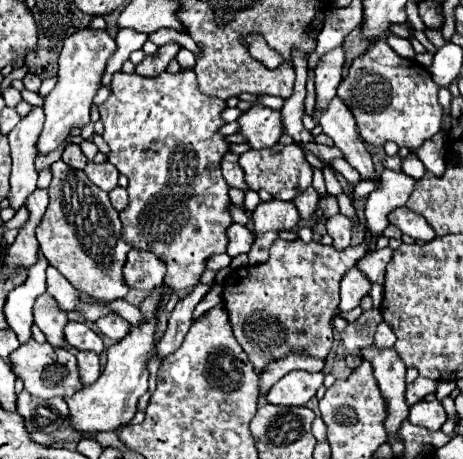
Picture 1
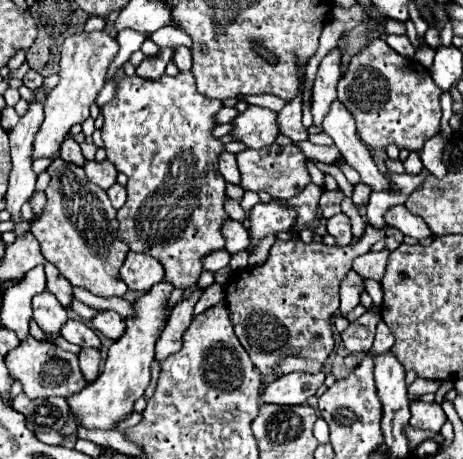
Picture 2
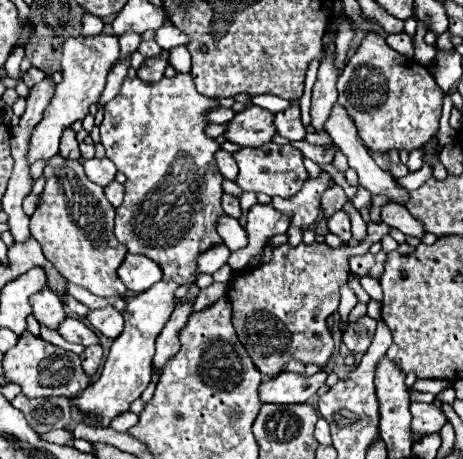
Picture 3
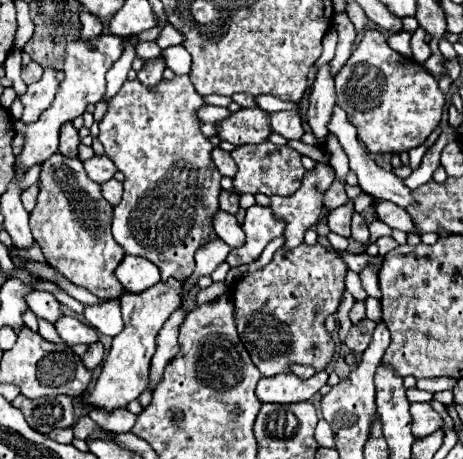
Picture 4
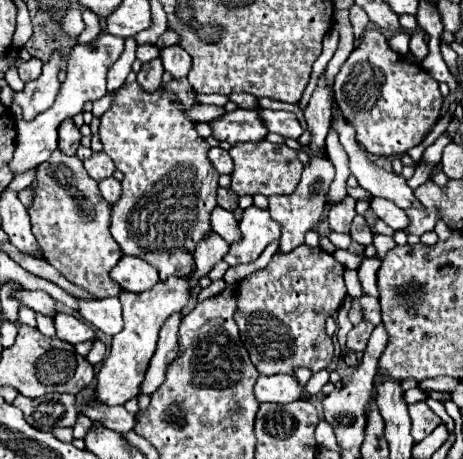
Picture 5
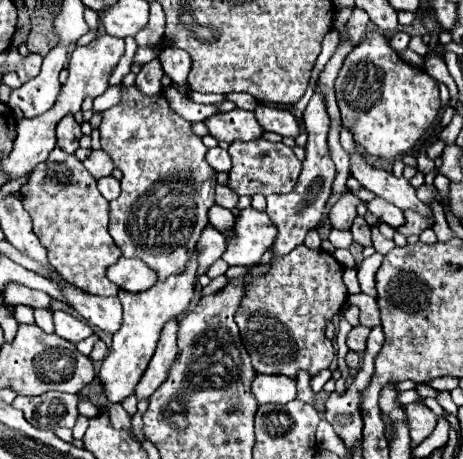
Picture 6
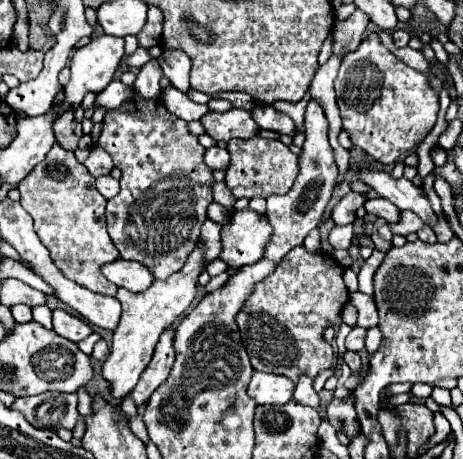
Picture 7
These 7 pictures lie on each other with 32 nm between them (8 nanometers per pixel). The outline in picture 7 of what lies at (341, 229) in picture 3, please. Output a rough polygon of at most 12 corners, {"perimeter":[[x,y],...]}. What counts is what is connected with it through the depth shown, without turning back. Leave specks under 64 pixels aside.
{"perimeter":[[348,192],[330,218],[336,226],[352,224],[356,210],[366,200],[358,192]]}

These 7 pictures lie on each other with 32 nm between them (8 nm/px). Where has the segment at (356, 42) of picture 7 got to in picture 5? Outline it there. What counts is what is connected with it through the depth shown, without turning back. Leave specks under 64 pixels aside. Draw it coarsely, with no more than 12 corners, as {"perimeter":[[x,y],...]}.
{"perimeter":[[350,6],[356,38],[364,34],[368,16],[360,6]]}

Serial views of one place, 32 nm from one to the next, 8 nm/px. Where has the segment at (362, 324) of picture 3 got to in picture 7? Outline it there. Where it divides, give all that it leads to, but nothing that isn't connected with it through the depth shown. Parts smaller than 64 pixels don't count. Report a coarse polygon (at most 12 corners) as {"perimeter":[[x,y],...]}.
{"perimeter":[[352,328],[346,348],[352,352],[364,350],[366,328]]}

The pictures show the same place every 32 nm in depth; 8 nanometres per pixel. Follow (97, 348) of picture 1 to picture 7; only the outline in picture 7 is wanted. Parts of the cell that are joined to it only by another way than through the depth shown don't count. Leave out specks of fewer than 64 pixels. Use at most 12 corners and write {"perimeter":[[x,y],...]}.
{"perimeter":[[54,310],[54,332],[70,342],[92,334],[88,322]]}

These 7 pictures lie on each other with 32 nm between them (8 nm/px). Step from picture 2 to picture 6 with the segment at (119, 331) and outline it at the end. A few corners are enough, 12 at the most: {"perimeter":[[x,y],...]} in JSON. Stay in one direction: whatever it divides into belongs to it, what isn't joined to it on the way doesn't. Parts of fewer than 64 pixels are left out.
{"perimeter":[[60,286],[74,310],[92,326],[116,334],[122,326],[118,298]]}

